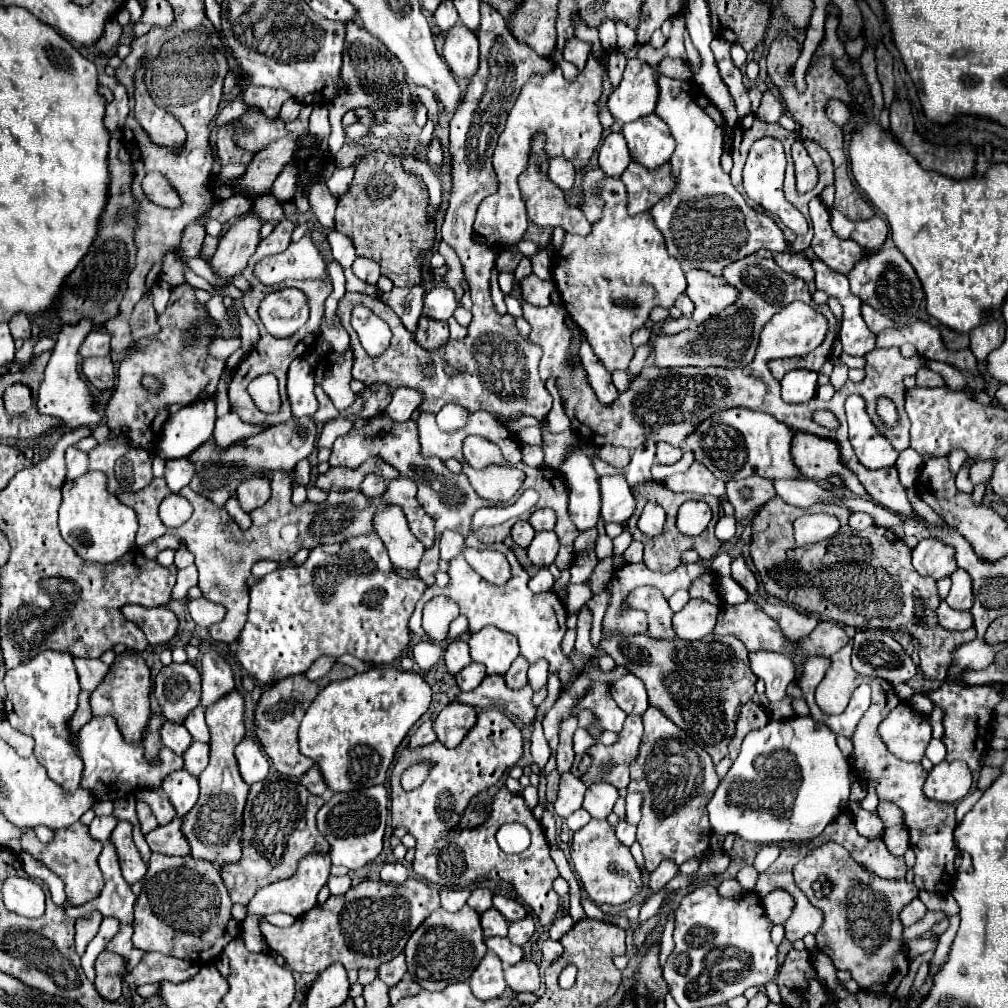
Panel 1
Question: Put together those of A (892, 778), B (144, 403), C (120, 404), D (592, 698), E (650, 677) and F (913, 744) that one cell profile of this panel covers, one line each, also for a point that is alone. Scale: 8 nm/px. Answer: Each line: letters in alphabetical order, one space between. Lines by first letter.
A
B C
D
E
F

